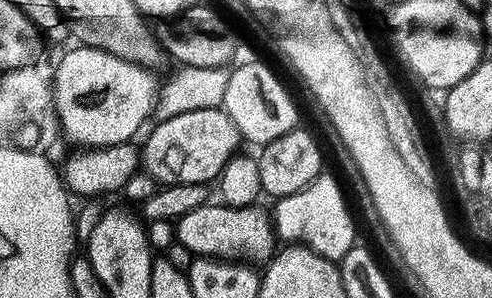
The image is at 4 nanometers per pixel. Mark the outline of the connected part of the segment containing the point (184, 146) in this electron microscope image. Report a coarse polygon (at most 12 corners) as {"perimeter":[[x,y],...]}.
{"perimeter":[[223,108],[157,121],[140,164],[157,183],[210,184],[243,140]]}

